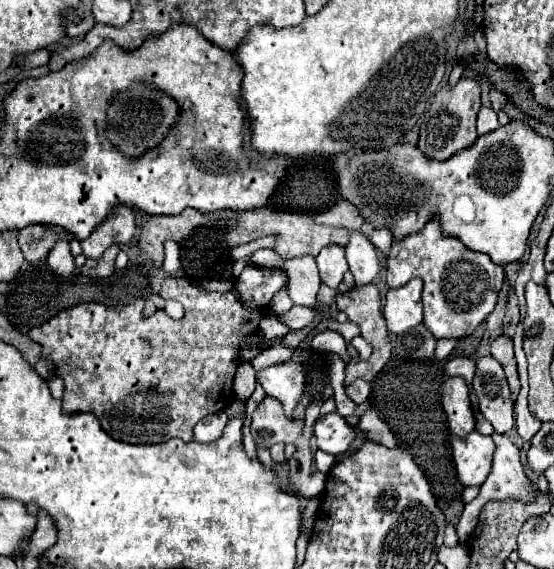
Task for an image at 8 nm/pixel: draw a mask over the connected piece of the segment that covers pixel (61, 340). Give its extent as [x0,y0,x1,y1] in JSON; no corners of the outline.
[28,276,268,444]

